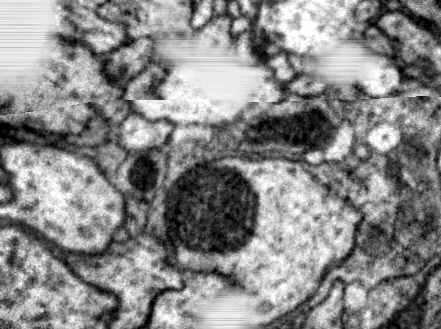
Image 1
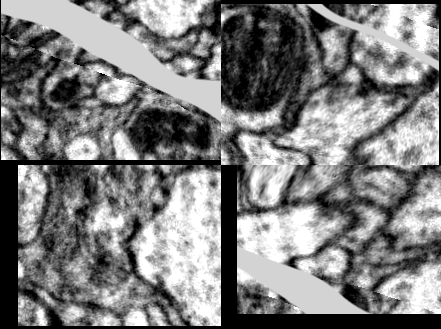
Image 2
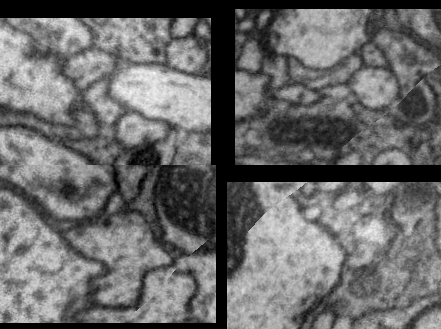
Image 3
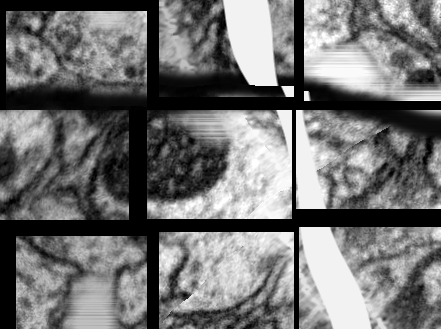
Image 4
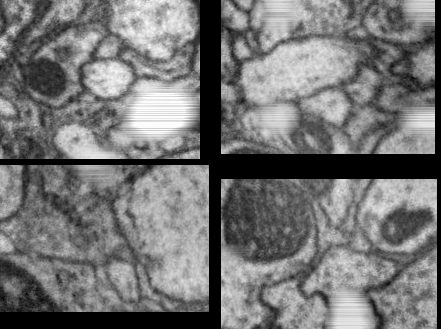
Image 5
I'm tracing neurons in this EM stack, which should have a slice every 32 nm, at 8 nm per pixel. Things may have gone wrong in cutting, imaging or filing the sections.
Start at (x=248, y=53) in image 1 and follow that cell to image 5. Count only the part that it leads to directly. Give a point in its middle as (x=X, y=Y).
(x=241, y=51)

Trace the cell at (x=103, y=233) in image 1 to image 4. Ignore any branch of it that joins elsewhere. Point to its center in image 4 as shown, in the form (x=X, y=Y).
(x=2, y=132)

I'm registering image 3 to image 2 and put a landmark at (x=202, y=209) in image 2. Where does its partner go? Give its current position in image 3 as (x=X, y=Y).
(x=269, y=227)

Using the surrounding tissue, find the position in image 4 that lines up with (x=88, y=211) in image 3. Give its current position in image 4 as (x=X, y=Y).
(x=16, y=194)

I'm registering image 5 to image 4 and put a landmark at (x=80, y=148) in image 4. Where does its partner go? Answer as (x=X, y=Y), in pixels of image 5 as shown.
(x=331, y=216)

